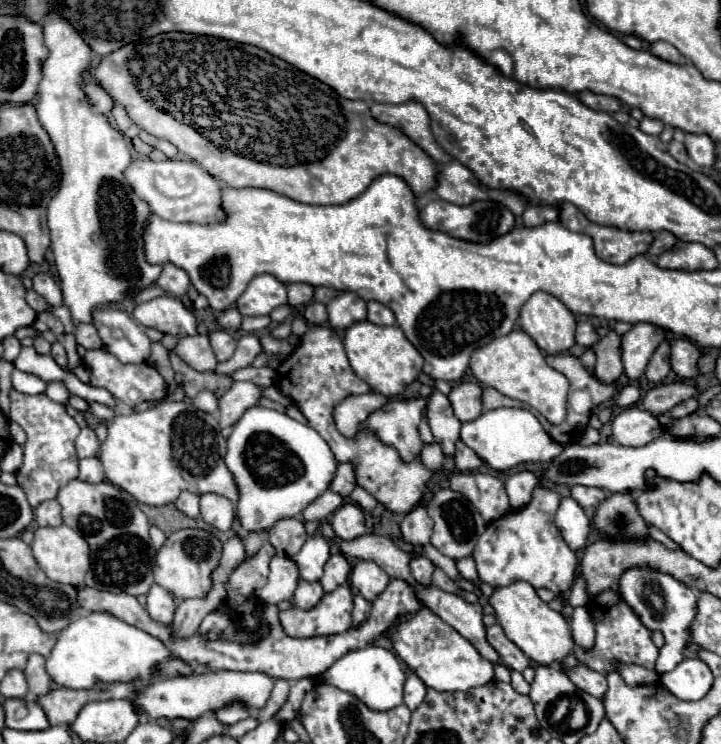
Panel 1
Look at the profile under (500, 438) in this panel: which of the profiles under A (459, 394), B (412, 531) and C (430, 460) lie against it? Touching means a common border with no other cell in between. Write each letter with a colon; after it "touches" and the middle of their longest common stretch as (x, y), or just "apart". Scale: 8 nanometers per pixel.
A: touches (473, 419)
B: apart
C: apart

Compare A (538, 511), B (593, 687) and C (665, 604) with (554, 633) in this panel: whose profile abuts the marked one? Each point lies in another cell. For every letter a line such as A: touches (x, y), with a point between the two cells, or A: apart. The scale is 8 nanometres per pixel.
A: touches (518, 580)
B: touches (566, 656)
C: apart

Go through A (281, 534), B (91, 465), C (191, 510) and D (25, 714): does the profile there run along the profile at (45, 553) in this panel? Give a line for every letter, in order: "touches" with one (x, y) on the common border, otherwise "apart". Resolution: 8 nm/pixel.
A: apart
B: apart
C: apart
D: apart

